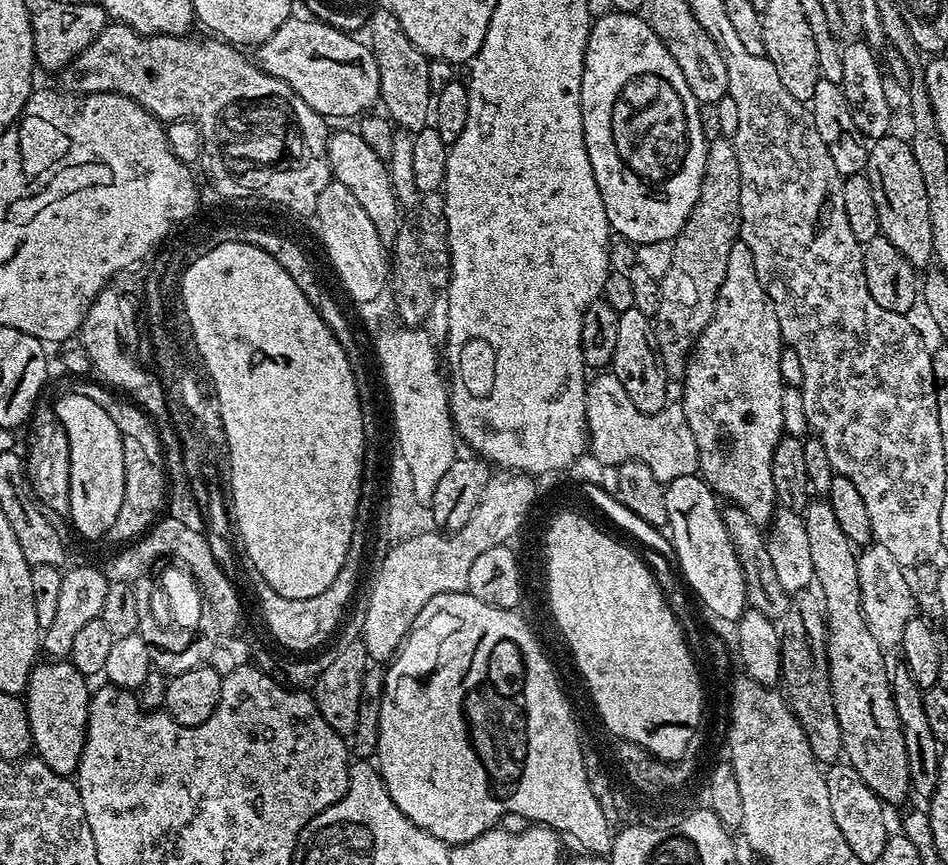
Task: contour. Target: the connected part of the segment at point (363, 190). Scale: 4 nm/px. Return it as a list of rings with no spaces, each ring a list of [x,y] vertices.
[[[333,131],[328,137],[328,161],[332,167],[333,181],[346,186],[346,190],[350,190],[354,198],[358,198],[362,210],[366,210],[366,215],[370,217],[370,222],[374,222],[374,230],[378,230],[378,238],[382,238],[385,246],[392,246],[402,227],[400,220],[402,207],[396,200],[385,157],[374,154],[374,150],[370,150],[366,138],[362,138],[359,131]]]

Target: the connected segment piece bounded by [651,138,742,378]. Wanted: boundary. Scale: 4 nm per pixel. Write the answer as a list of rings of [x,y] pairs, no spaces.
[[[731,139],[708,141],[706,170],[702,174],[702,186],[690,218],[672,241],[674,258],[670,270],[660,282],[660,301],[656,315],[651,317],[652,329],[658,342],[660,361],[669,377],[683,377],[688,357],[696,346],[696,340],[706,330],[716,309],[716,300],[722,290],[722,278],[726,278],[726,262],[730,258],[730,246],[740,235],[740,199],[742,178],[738,170],[738,154]]]

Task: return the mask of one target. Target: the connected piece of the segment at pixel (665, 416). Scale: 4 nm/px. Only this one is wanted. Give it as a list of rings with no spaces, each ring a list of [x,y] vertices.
[[[596,374],[596,376],[587,381],[588,393],[586,394],[586,422],[588,423],[588,443],[590,456],[600,464],[612,464],[619,466],[625,464],[628,460],[640,460],[650,470],[654,470],[654,478],[658,478],[660,483],[667,486],[674,478],[683,476],[697,475],[700,459],[698,458],[698,446],[694,442],[694,434],[686,422],[686,414],[679,403],[669,403],[668,407],[663,408],[661,412],[646,414],[630,402],[630,394],[622,390],[622,382],[611,374]]]

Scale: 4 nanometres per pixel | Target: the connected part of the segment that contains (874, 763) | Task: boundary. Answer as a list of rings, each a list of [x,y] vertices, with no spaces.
[[[809,499],[802,517],[813,559],[814,584],[824,601],[824,614],[828,622],[828,669],[834,694],[834,714],[838,714],[838,726],[842,726],[843,755],[847,763],[852,764],[858,774],[862,774],[862,782],[866,782],[866,786],[870,786],[870,790],[874,790],[874,794],[878,794],[878,798],[883,800],[885,805],[900,804],[912,792],[910,766],[906,762],[906,742],[902,738],[898,710],[894,710],[890,668],[889,665],[884,665],[885,649],[868,629],[862,610],[856,565],[857,549],[846,538],[846,534],[842,534],[842,526],[838,526],[838,517],[834,515],[827,499]]]

